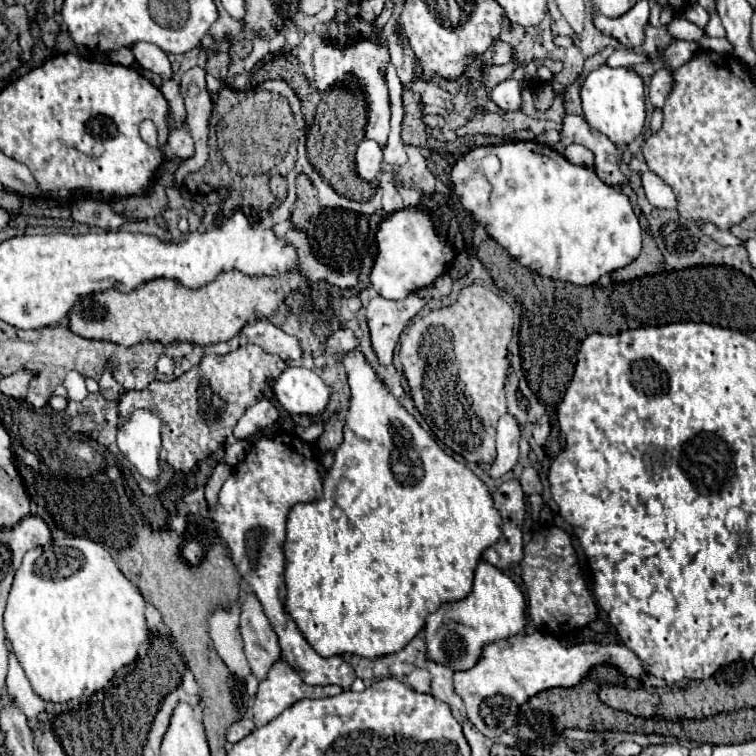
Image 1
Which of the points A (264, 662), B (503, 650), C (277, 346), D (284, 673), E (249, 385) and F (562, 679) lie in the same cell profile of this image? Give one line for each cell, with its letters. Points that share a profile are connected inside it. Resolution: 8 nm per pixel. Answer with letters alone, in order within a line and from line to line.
A
B F
C
D
E

